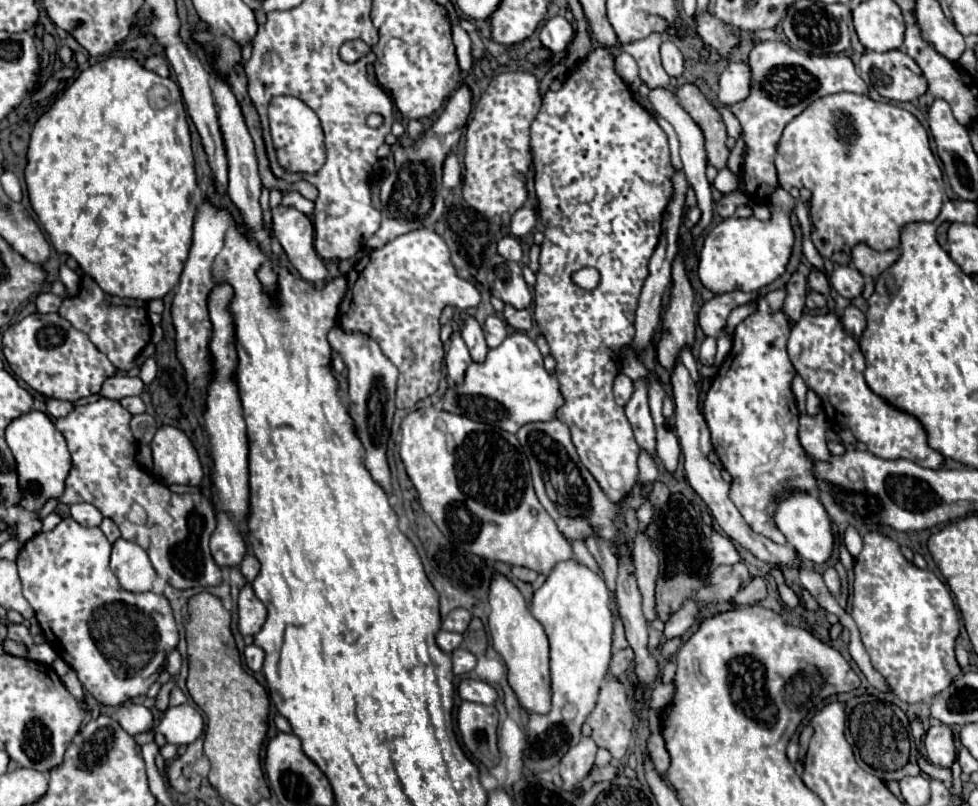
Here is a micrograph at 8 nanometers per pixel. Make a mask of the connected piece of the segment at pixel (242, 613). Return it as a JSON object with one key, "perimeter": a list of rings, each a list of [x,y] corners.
{"perimeter":[[[247,583],[239,593],[239,631],[243,635],[257,635],[267,619],[265,605],[257,599],[253,587]]]}

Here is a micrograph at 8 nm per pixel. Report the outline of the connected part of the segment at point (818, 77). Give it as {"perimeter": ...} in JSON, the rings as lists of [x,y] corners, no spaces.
{"perimeter":[[[783,41],[757,43],[749,53],[749,67],[753,71],[751,95],[729,109],[739,119],[743,141],[747,145],[747,157],[741,175],[743,187],[747,193],[755,193],[757,199],[763,201],[767,193],[773,193],[773,189],[779,185],[773,161],[785,125],[819,97],[839,91],[865,95],[867,85],[857,75],[855,65],[847,55],[807,55],[805,51],[797,51]]]}

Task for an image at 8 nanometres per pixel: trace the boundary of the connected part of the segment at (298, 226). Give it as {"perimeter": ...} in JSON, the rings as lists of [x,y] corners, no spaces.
{"perimeter":[[[275,207],[273,211],[273,235],[287,253],[291,265],[299,271],[305,281],[323,287],[327,279],[327,269],[323,259],[313,247],[313,223],[307,215],[293,207]]]}

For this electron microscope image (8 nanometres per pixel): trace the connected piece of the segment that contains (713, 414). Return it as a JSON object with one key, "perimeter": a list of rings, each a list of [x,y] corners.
{"perimeter":[[[785,291],[767,293],[757,301],[757,313],[735,327],[729,357],[719,367],[703,401],[713,449],[731,475],[729,499],[755,533],[779,545],[785,545],[785,537],[773,519],[777,497],[791,489],[813,495],[819,491],[813,457],[799,443],[799,411],[791,391],[795,369],[785,349],[791,321],[781,311],[783,299]]]}

